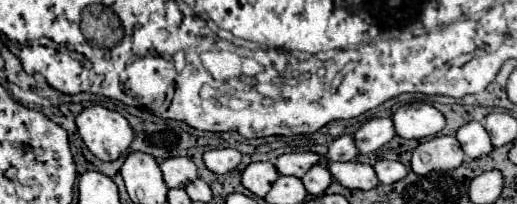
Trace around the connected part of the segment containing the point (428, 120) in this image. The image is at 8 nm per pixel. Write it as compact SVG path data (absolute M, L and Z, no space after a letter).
M406 104L398 108L392 116L396 134L400 138L412 140L412 138L426 138L436 136L444 128L444 116L430 104Z

